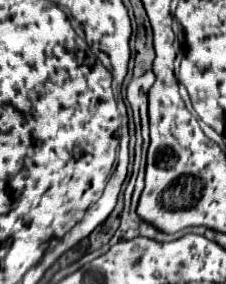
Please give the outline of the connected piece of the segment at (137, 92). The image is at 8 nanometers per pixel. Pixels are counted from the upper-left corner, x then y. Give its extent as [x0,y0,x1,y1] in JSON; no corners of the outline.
[127,71,155,133]

